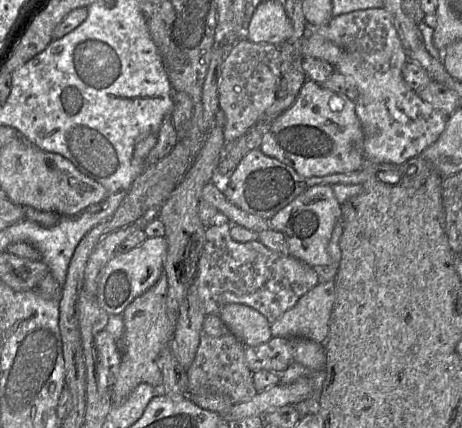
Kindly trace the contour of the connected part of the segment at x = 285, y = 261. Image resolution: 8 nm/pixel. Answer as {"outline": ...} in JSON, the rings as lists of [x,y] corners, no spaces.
{"outline":[[[229,223],[207,228],[193,281],[207,315],[218,315],[225,305],[238,303],[257,310],[270,324],[319,282],[318,270],[290,255],[269,249],[259,239],[235,241],[231,237]]]}

